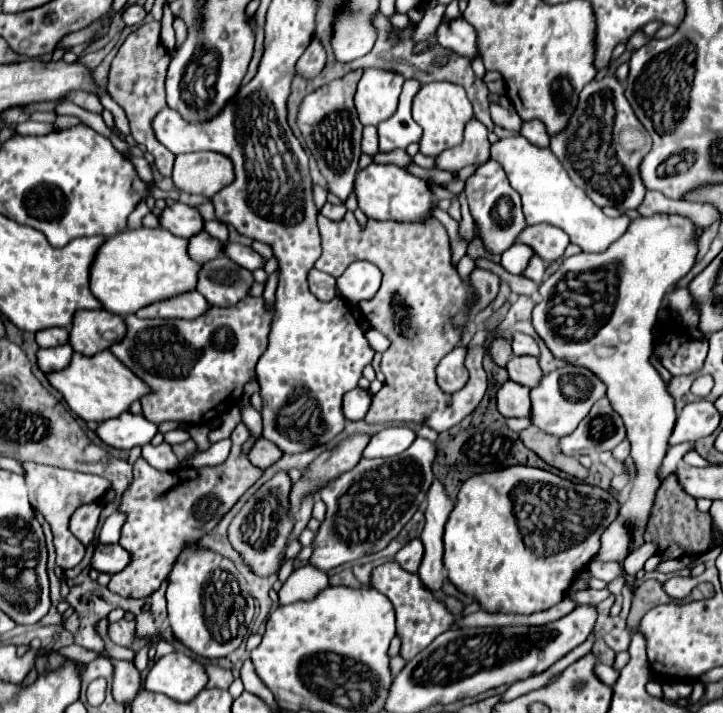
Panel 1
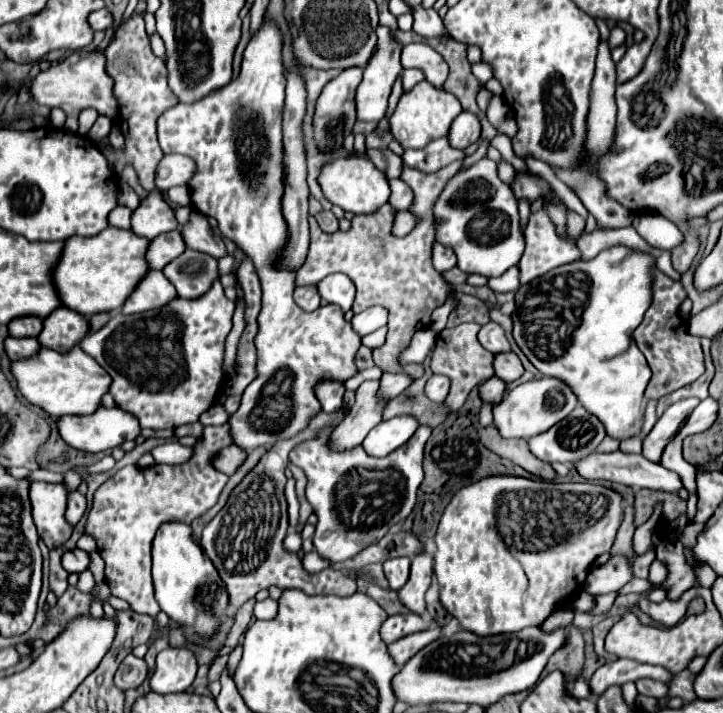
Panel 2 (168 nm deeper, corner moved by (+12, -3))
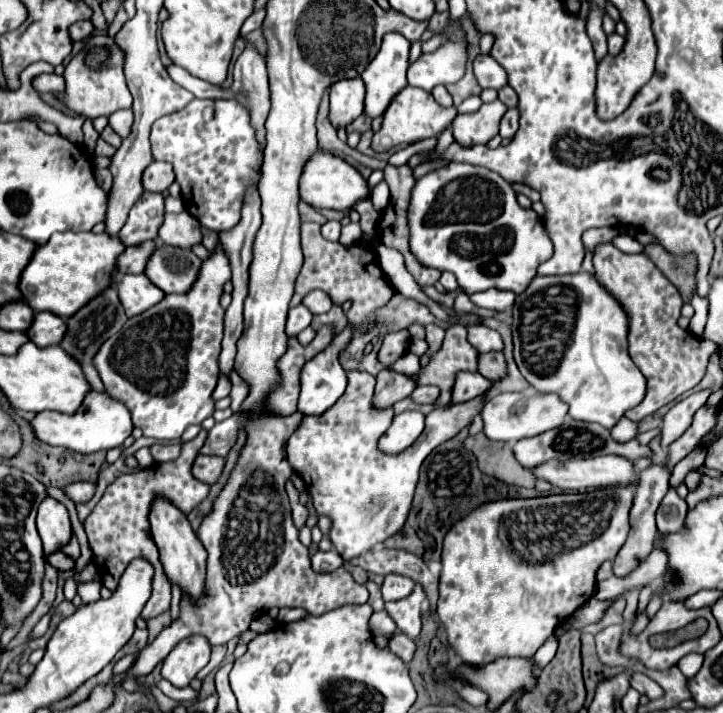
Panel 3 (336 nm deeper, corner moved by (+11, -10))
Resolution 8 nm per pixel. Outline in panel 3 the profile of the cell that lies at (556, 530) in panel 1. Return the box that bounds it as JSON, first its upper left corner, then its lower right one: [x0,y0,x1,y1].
[437,486,633,666]

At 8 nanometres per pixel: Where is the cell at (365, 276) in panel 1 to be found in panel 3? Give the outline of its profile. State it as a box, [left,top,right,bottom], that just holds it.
[303,290,333,314]

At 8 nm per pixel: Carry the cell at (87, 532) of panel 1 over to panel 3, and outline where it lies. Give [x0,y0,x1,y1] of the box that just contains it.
[63,482,95,504]

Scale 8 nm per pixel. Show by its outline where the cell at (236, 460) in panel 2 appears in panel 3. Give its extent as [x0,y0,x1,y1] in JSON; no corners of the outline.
[193,456,225,484]

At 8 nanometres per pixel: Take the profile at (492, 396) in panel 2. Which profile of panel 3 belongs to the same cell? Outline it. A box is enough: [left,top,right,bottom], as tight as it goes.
[453,372,493,402]

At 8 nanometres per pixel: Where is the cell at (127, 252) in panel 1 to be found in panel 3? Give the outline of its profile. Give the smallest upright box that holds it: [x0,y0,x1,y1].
[21,234,125,320]

